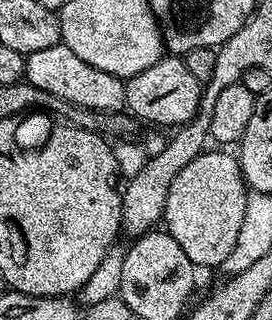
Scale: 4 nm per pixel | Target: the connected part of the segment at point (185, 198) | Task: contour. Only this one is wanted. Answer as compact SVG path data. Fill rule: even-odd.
M230 150L214 151L218 152L201 152L188 162L188 166L184 166L184 170L180 170L180 174L176 174L176 182L172 182L172 190L168 190L164 217L165 231L176 238L180 250L188 254L198 270L217 269L224 258L232 254L232 246L236 246L236 238L240 234L248 191L237 155Z

